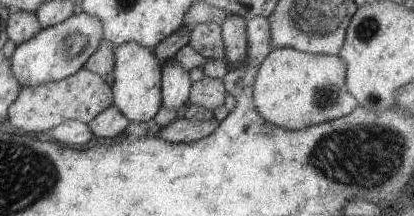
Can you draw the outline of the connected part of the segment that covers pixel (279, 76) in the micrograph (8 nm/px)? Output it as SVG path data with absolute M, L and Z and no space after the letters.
M281 46L262 59L252 82L252 102L269 123L286 130L300 130L346 116L357 106L347 91L346 65L337 55L310 54Z

